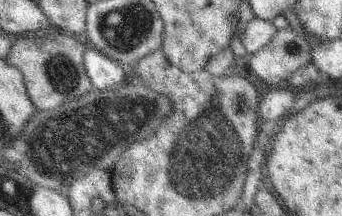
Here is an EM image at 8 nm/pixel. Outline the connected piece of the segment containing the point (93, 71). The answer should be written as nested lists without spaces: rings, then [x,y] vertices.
[[[88,47],[84,53],[86,75],[97,90],[114,90],[120,88],[125,79],[121,63],[104,56],[101,52]]]

